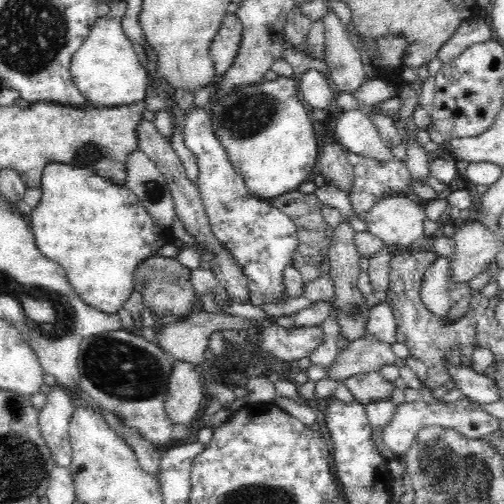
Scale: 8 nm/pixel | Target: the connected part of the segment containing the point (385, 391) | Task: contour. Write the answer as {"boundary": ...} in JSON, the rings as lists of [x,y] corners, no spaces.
{"boundary":[[[379,371],[356,374],[341,381],[352,392],[355,400],[364,405],[391,400],[394,383],[386,380]]]}

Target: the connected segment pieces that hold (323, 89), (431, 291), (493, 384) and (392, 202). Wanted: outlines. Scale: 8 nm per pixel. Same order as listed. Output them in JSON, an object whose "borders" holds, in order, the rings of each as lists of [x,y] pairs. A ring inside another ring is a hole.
{"borders":[[[[311,68],[301,75],[300,99],[313,114],[325,112],[334,98],[333,91],[333,86],[320,71]]],[[[438,257],[428,267],[421,287],[421,299],[428,312],[437,318],[446,316],[451,307],[450,293],[448,292],[448,278],[450,277],[451,258]]],[[[448,359],[446,360],[446,369],[448,369],[448,380],[455,380],[455,386],[460,389],[463,396],[480,404],[490,404],[490,402],[500,400],[497,380],[486,374],[476,373],[466,365],[451,364]]],[[[413,193],[404,195],[390,195],[387,199],[380,200],[368,213],[363,216],[367,232],[376,236],[385,247],[411,247],[412,244],[424,236],[425,210],[421,200]]]]}

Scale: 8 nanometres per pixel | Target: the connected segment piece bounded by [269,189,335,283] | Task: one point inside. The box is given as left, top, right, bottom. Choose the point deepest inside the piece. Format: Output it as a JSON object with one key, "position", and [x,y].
{"position":[305,210]}

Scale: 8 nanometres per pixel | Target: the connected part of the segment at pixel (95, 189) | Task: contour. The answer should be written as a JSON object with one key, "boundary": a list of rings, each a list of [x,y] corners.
{"boundary":[[[50,163],[44,167],[43,176],[40,181],[41,199],[40,203],[33,208],[33,212],[28,216],[29,227],[32,228],[33,235],[35,236],[35,244],[40,250],[42,256],[45,259],[56,263],[58,267],[64,268],[65,275],[68,277],[68,282],[72,285],[72,288],[76,291],[76,294],[80,295],[80,298],[88,305],[96,308],[100,312],[112,315],[118,313],[120,308],[123,308],[124,302],[134,291],[134,271],[136,268],[144,262],[144,260],[150,258],[156,254],[163,246],[168,243],[172,243],[174,238],[169,231],[162,231],[160,227],[157,227],[150,219],[149,215],[145,211],[144,204],[141,204],[141,200],[138,196],[131,192],[125,185],[123,187],[116,186],[113,182],[110,182],[100,176],[96,175],[96,171],[89,168],[74,167],[64,163]]]}

